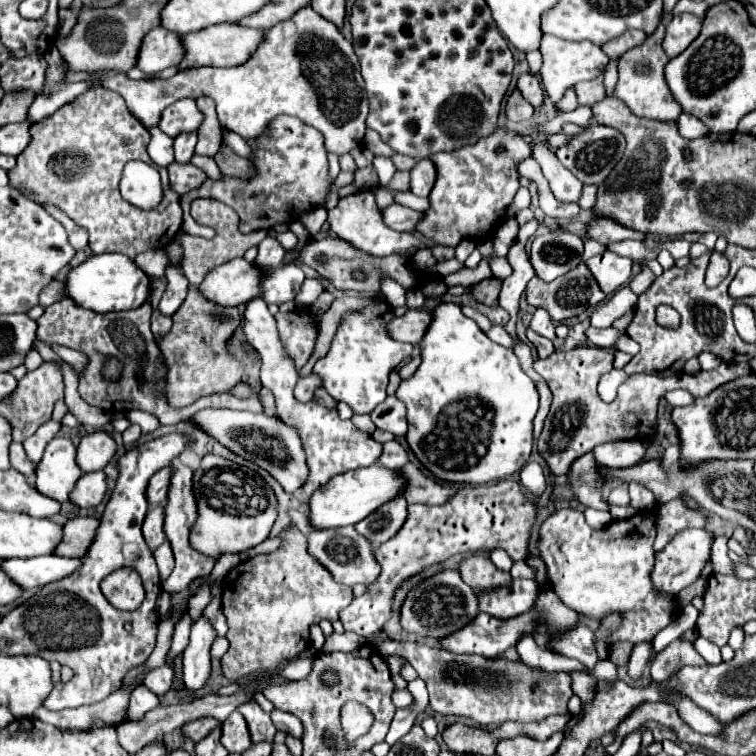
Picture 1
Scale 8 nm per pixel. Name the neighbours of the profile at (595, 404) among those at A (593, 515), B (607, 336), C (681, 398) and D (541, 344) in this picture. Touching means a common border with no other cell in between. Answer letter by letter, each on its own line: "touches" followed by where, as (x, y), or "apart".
A: apart
B: touches (599, 346)
C: touches (680, 388)
D: touches (546, 357)

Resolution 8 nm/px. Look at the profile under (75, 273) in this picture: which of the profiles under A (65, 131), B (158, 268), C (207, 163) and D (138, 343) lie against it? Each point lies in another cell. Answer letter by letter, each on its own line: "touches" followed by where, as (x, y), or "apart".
A: touches (116, 253)
B: touches (141, 268)
C: apart
D: touches (102, 313)

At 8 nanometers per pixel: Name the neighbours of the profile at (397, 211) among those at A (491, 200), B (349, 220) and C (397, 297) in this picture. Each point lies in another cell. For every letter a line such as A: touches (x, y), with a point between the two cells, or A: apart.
A: touches (417, 222)
B: touches (390, 227)
C: apart

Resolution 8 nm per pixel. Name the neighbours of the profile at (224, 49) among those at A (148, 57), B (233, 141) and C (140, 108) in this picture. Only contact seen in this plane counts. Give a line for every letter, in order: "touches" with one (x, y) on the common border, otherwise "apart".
A: touches (182, 50)
B: apart
C: touches (226, 66)

